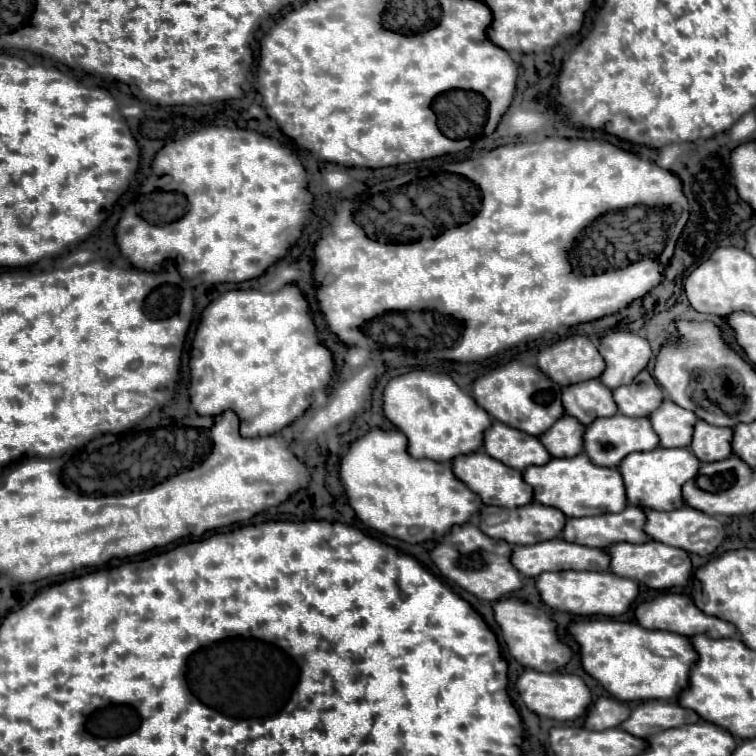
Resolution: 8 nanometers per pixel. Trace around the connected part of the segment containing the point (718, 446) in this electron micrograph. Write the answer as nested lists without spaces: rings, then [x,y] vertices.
[[[703,420],[695,424],[691,452],[699,458],[701,464],[725,460],[731,456],[731,428],[717,428]]]

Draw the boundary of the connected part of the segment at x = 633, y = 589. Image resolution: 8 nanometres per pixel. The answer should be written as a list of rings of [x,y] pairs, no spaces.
[[[561,570],[561,572],[543,572],[537,576],[537,590],[543,602],[555,610],[563,610],[577,616],[607,616],[615,618],[629,610],[633,600],[637,598],[637,582],[629,578],[619,578],[611,572],[577,572],[577,570]]]

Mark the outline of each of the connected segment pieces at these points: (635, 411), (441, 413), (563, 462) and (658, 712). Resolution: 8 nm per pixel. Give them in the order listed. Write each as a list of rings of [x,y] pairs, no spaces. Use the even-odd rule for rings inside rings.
[[[643,370],[635,376],[629,386],[619,386],[613,390],[613,400],[621,414],[625,416],[647,416],[657,410],[663,402],[663,390],[655,378]]]
[[[415,370],[393,378],[383,390],[383,414],[407,436],[407,452],[413,458],[449,462],[459,454],[481,448],[483,432],[491,426],[491,416],[447,376]]]
[[[587,454],[573,458],[551,458],[543,466],[529,466],[523,472],[523,480],[533,488],[533,500],[561,510],[565,516],[587,516],[603,512],[619,512],[627,506],[623,478],[617,468],[603,468],[591,464]]]
[[[647,700],[633,708],[631,716],[621,724],[625,732],[637,738],[647,738],[659,730],[685,726],[697,722],[699,716],[693,710],[681,708],[679,704],[665,700]]]

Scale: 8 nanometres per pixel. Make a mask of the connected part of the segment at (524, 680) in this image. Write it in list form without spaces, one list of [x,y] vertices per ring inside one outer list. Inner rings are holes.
[[[525,670],[517,678],[517,692],[531,712],[545,716],[545,718],[559,720],[559,722],[581,716],[591,702],[589,688],[575,674],[543,674],[543,672],[535,672],[535,670]]]

